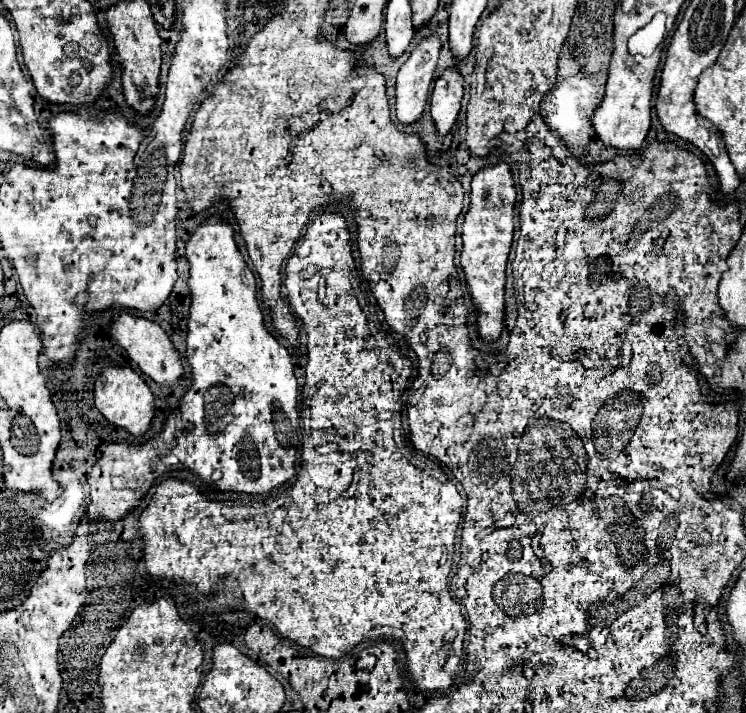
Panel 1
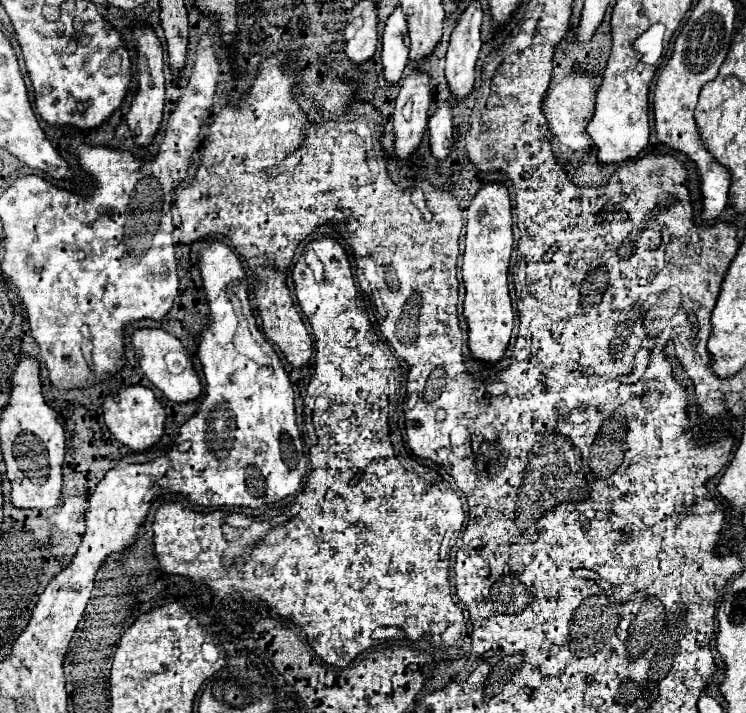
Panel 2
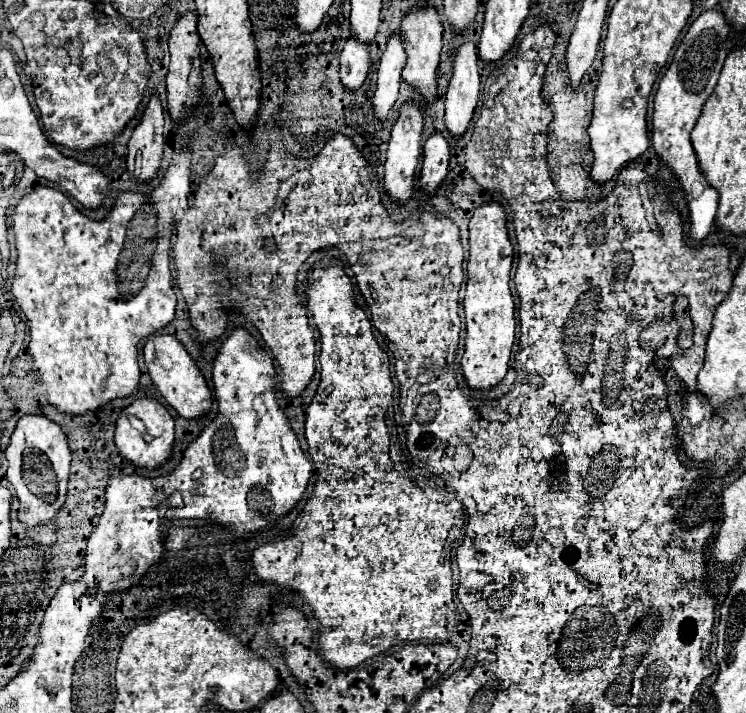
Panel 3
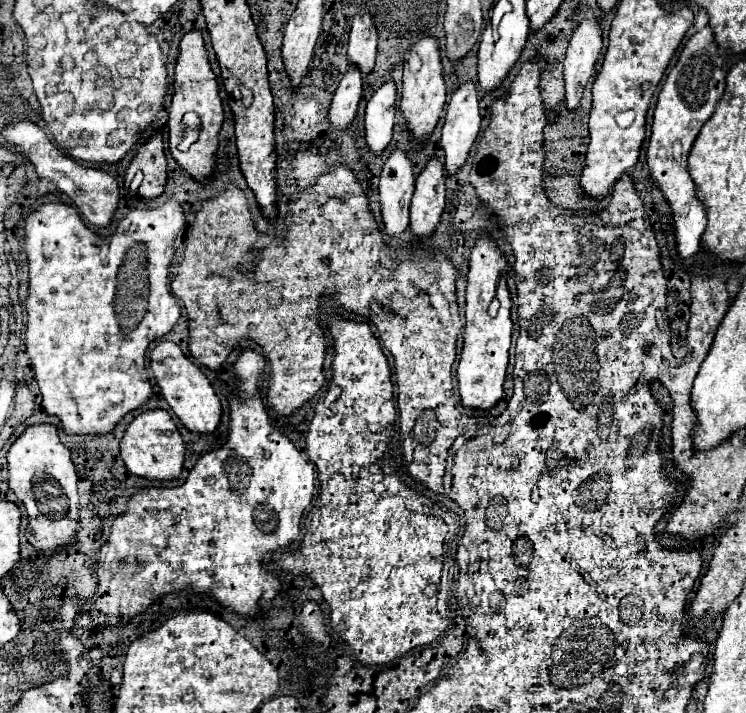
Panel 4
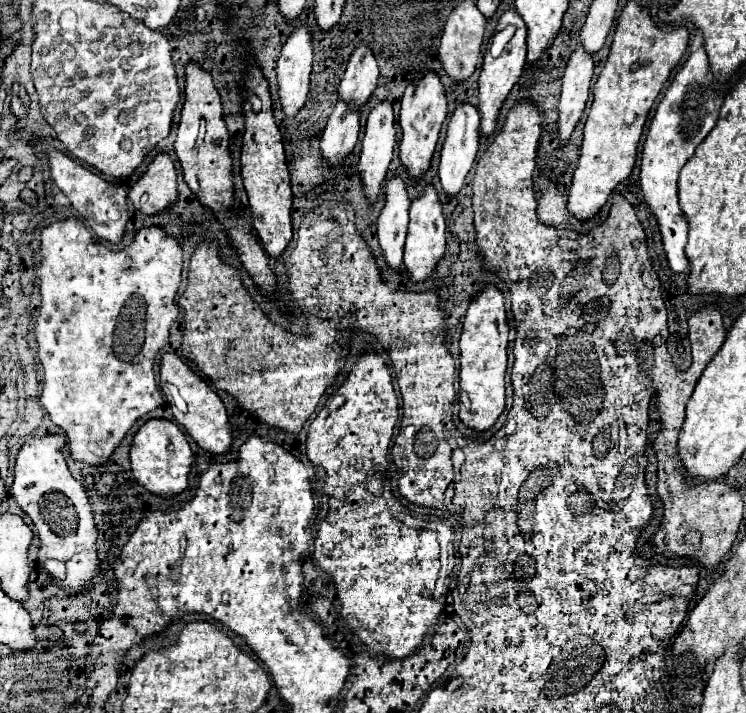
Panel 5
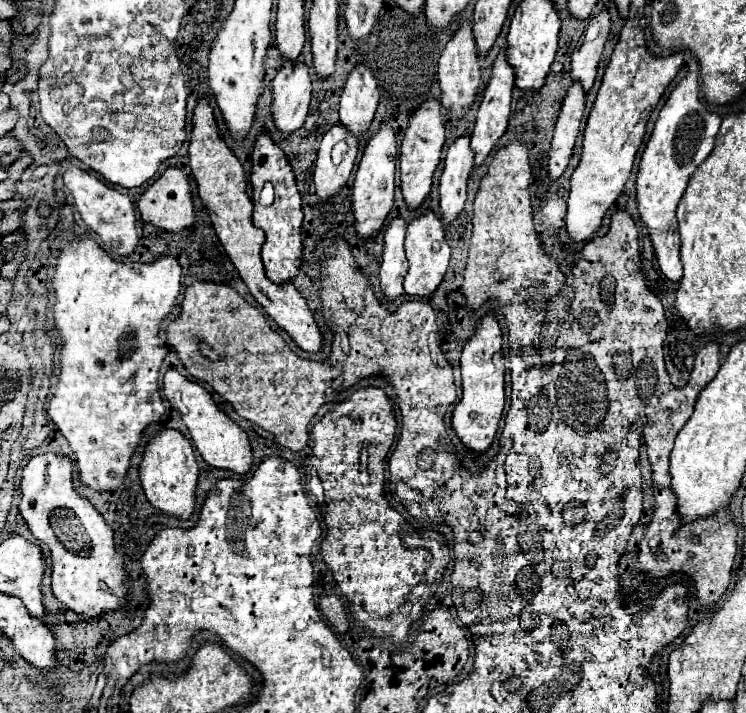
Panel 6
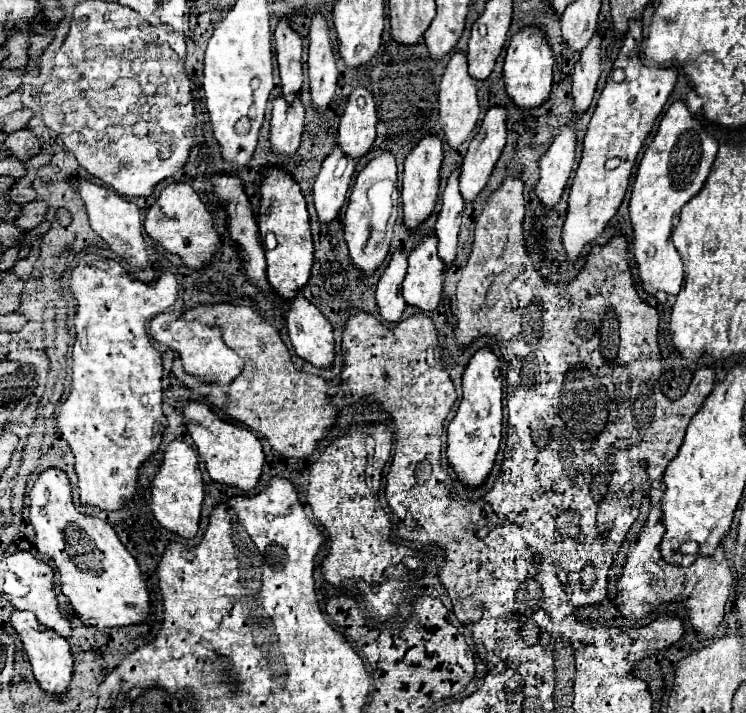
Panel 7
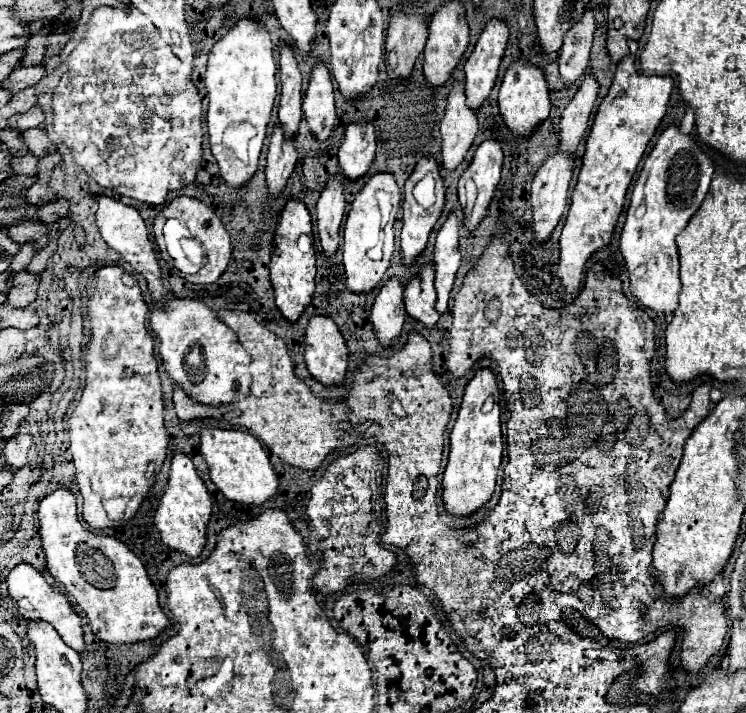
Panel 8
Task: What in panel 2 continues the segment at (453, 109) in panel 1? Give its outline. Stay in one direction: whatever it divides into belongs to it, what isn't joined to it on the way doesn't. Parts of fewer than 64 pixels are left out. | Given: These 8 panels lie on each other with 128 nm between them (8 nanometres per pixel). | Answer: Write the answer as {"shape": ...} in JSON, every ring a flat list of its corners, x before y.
{"shape":[[444,104,436,110,428,124,430,134,430,152,436,160,446,160,452,150,452,114,450,106]]}

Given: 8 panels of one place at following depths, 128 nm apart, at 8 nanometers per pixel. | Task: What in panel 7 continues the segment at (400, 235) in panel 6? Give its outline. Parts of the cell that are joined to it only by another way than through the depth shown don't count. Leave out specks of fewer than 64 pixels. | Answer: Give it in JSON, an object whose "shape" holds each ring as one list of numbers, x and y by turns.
{"shape":[[394,252,388,268,376,286,376,308,386,322,398,322,404,314,406,302,402,298,402,280,406,274,408,262,404,252]]}

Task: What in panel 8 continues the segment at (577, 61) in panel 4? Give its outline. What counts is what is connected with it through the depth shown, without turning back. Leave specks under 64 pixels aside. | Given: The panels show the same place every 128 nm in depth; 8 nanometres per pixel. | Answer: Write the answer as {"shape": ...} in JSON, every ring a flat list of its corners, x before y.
{"shape":[[556,152,536,172,530,188,532,228,540,244,548,242,556,224,562,218,568,198,568,184,572,178,574,160]]}

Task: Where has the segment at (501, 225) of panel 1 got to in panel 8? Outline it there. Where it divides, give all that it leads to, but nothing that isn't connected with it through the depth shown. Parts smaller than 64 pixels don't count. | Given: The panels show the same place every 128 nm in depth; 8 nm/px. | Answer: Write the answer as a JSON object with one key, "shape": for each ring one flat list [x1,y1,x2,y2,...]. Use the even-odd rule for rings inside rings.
{"shape":[[490,370,476,372,470,384,466,386,466,394,458,410,458,418,450,432,450,456,442,478,442,500,448,514,470,516,476,510,480,510,494,494,496,474,498,474,498,468,502,462,502,450,504,450,502,434,500,434,499,396,496,376],[490,396,494,396,495,406,488,414,484,414,480,408]]}

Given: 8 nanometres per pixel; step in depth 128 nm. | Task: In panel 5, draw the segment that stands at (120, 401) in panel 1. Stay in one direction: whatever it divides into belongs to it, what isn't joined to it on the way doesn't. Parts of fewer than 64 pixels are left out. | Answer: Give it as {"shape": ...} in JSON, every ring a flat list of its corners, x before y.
{"shape":[[148,420,134,436,130,450,132,474,140,486,148,492,164,498,174,498,188,488,188,474,194,462,190,444,184,432,170,420]]}

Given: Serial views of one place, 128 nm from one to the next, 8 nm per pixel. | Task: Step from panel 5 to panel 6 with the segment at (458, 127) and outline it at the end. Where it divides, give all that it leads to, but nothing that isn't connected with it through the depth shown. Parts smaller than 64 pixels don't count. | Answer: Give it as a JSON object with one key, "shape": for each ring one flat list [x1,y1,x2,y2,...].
{"shape":[[464,134,448,148,446,166,440,178,440,212,444,226,450,226,464,208,466,182,472,166,474,152,470,150,470,134]]}

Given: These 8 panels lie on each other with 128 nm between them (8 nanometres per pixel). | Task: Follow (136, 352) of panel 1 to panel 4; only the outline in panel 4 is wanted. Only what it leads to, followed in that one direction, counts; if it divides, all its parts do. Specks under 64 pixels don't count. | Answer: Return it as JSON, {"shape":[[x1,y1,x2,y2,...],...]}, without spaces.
{"shape":[[160,342,152,350,150,356,150,366,156,376,156,382,160,386,160,394,166,398,174,414,180,418,180,422,196,434,214,434,216,428,220,426,220,416,222,416,222,404,210,386,208,378,202,374,202,370,184,356,184,352,174,344,174,342]]}

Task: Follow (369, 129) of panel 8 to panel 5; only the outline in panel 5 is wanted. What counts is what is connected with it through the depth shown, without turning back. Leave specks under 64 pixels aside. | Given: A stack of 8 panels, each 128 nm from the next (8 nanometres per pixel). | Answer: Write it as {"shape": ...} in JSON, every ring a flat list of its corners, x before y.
{"shape":[[360,44,348,60,338,94,352,108,360,110,378,86,378,64,366,44]]}

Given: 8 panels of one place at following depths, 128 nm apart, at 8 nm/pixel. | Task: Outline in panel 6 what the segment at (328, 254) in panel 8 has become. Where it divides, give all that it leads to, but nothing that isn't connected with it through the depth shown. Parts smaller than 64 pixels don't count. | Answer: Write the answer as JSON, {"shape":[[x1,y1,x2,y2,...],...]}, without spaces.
{"shape":[[342,124,330,128,322,138,314,168,316,196,326,202,334,198,348,182,358,154,358,138,348,134]]}

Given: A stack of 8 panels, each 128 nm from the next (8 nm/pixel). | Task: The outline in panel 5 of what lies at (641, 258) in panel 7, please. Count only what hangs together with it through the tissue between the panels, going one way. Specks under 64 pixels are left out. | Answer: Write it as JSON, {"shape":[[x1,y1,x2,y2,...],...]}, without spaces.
{"shape":[[698,48,690,54,682,70,674,76,670,88,666,90,664,98,660,100,656,114,650,122,644,150,642,150,642,164,640,164,640,188,648,210,656,216,666,260,672,272,686,272,688,260,684,256,684,244,688,240,688,222,678,206,678,174,682,166,692,158,694,150,704,142,710,130,716,126,720,108,722,108,722,92,714,90,708,84,708,56,704,48]]}

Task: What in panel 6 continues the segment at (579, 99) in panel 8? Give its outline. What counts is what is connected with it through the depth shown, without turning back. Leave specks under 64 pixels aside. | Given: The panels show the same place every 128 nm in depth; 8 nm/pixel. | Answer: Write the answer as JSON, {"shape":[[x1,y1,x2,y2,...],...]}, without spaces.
{"shape":[[602,10,598,16,586,22,584,36,580,38,580,46,572,54,570,74,574,82,580,82,584,92,588,92,596,80,596,70,600,64,600,56,610,32,610,16]]}

